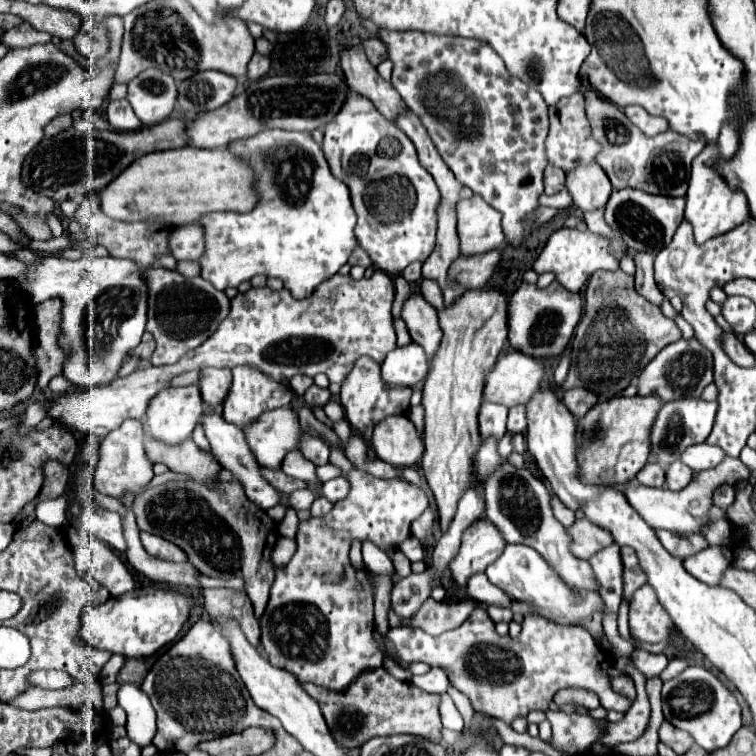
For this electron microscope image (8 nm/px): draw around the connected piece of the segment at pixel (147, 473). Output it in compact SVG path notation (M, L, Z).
M129 418L117 430L109 432L103 438L101 450L99 450L99 464L97 464L97 470L93 472L93 484L97 492L119 498L123 492L139 492L149 484L149 480L153 478L153 470L151 470L153 464L145 454L143 440L145 440L143 426L139 420L133 420L133 418Z

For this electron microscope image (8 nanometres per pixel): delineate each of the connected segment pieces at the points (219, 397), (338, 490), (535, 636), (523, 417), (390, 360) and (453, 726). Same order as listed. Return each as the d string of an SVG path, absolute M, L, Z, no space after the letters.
M207 368L201 370L199 376L199 392L201 398L205 400L207 406L215 408L223 402L231 386L231 370L221 370L221 368Z
M343 476L321 484L321 496L325 496L332 503L339 502L343 496L347 496L347 492L349 492L349 482Z
M479 606L459 628L443 632L441 636L431 636L417 626L391 628L387 636L397 646L401 662L425 662L443 668L449 682L471 700L475 712L499 718L507 724L517 716L527 716L531 710L545 712L561 688L591 690L599 696L603 708L621 714L625 714L633 702L611 690L607 676L611 664L609 654L599 650L583 626L559 626L539 616L525 616L523 630L517 638L499 636L495 622L485 608Z
M513 406L513 408L509 408L507 430L515 432L515 434L523 434L527 430L527 412L525 412L525 406Z
M419 344L395 348L381 364L381 378L387 386L413 388L427 376L427 358Z
M441 694L443 702L441 702L441 722L445 728L461 732L463 730L463 718L459 714L459 710L455 708L453 700L449 698L449 694Z

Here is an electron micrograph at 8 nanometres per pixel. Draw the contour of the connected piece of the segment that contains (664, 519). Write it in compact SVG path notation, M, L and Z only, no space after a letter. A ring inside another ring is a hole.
M725 458L719 466L703 470L695 476L695 482L691 482L687 488L679 490L679 492L671 492L669 488L651 488L651 486L643 486L643 484L633 484L627 482L623 484L623 494L629 500L629 504L639 512L639 516L657 528L665 528L669 532L701 532L701 528L707 524L707 510L711 508L711 498L715 488L723 486L723 484L735 484L737 480L747 480L749 478L749 468L739 460L739 458Z

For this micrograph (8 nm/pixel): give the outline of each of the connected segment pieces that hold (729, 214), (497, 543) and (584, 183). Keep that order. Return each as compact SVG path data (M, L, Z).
M723 126L721 134L719 134L719 142L717 146L707 146L695 160L693 160L693 170L691 170L691 180L689 180L689 190L687 190L687 204L685 204L685 220L693 226L695 232L695 242L703 244L715 236L721 236L729 230L733 230L735 226L743 224L745 220L749 220L749 212L747 212L747 198L741 192L735 192L727 186L727 182L711 168L711 158L715 158L717 154L731 158L735 154L735 150L739 148L739 134L735 130L735 126Z
M487 518L473 522L463 532L459 554L449 564L451 578L459 586L465 586L469 576L477 572L485 572L485 568L493 564L499 558L499 554L503 554L505 546L507 542L503 542L503 534L495 530L493 522L489 522Z
M591 162L587 166L577 166L567 172L567 190L573 196L573 202L581 210L603 208L613 192L613 186L605 170Z

